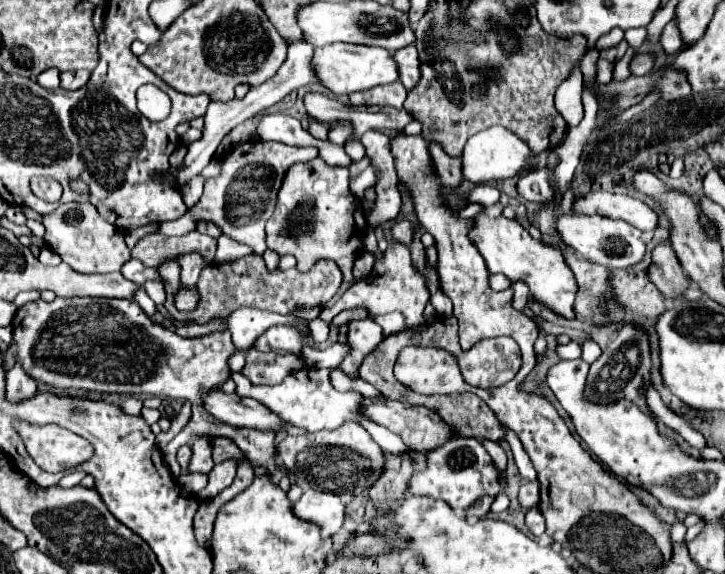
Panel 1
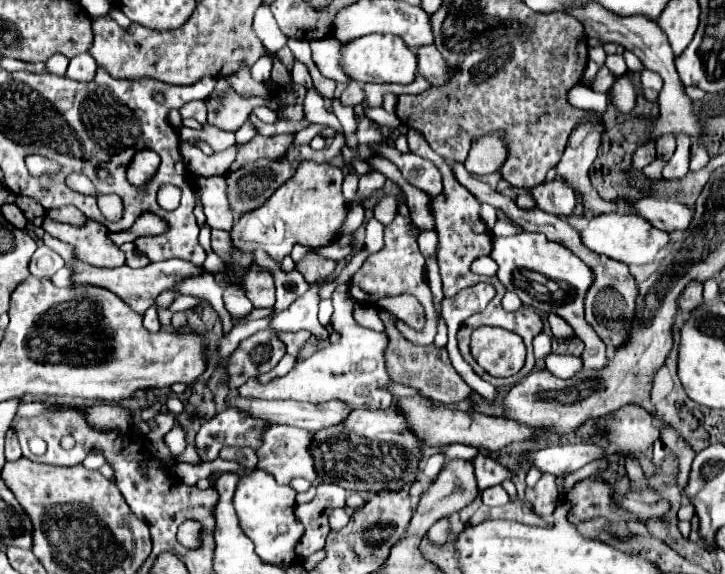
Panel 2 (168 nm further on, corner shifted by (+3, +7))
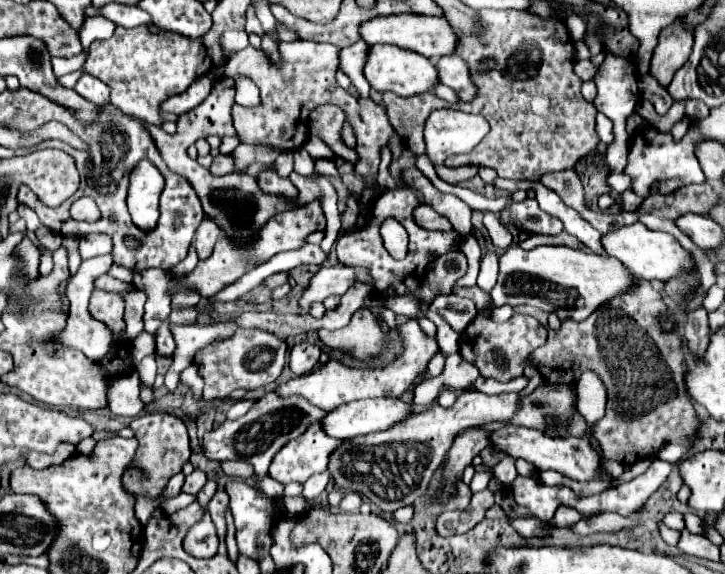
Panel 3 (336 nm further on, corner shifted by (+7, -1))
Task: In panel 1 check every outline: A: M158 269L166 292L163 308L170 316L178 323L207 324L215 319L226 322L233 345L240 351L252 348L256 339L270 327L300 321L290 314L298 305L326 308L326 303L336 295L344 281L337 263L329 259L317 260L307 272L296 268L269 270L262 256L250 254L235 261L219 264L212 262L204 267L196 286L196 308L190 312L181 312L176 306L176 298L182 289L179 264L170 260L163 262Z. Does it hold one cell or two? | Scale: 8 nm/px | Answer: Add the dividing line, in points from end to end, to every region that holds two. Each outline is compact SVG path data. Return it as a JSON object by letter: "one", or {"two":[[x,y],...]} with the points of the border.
{"A":{"two":[[289,314],[281,314],[253,307],[240,307],[226,321]]}}

